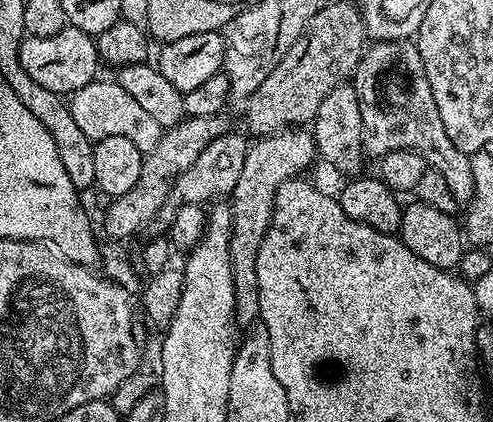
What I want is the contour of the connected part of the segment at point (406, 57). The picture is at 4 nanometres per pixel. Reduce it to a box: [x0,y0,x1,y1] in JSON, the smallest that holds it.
[353,39,476,205]

